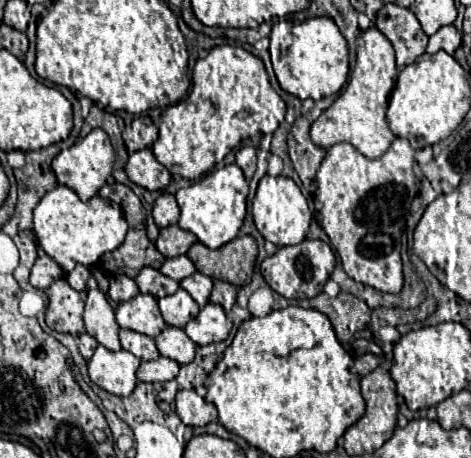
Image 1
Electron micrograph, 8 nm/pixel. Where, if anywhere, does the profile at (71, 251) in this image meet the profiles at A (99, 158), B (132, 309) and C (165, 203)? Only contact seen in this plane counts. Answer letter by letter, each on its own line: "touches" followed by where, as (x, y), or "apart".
A: touches (76, 192)
B: apart
C: apart

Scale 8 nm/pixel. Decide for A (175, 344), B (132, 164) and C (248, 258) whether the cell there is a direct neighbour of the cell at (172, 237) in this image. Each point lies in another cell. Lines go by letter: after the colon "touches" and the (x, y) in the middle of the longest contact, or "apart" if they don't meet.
A: apart
B: apart
C: touches (190, 246)

